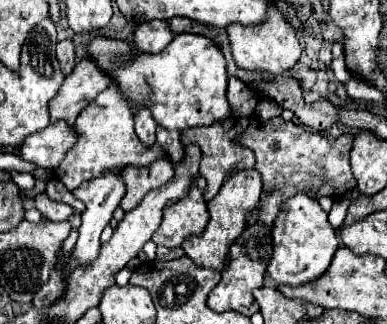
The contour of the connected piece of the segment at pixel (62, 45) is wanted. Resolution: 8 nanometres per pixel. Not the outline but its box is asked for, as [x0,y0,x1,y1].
[57,40,75,74]

